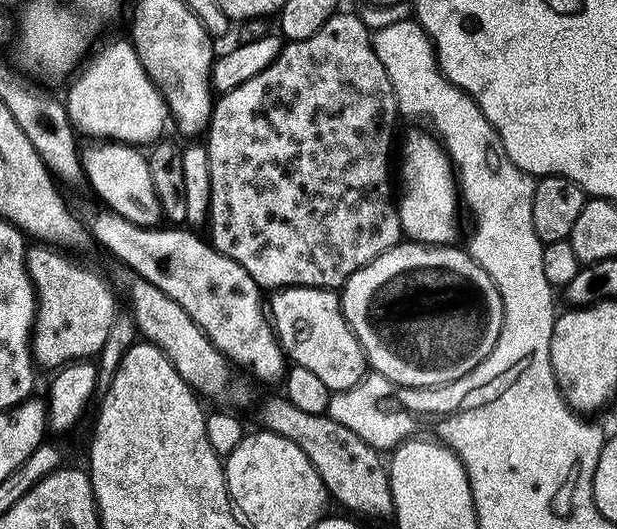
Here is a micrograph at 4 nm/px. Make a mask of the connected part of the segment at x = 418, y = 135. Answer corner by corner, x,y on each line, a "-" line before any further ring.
413,131
405,143
405,164
399,171
399,183
405,186
405,192
399,195
401,213
401,229
406,236
414,239
414,244
430,247
453,245
457,240
457,203
459,207
459,180
455,174
453,163
445,154
445,148
432,134
424,135
421,131

